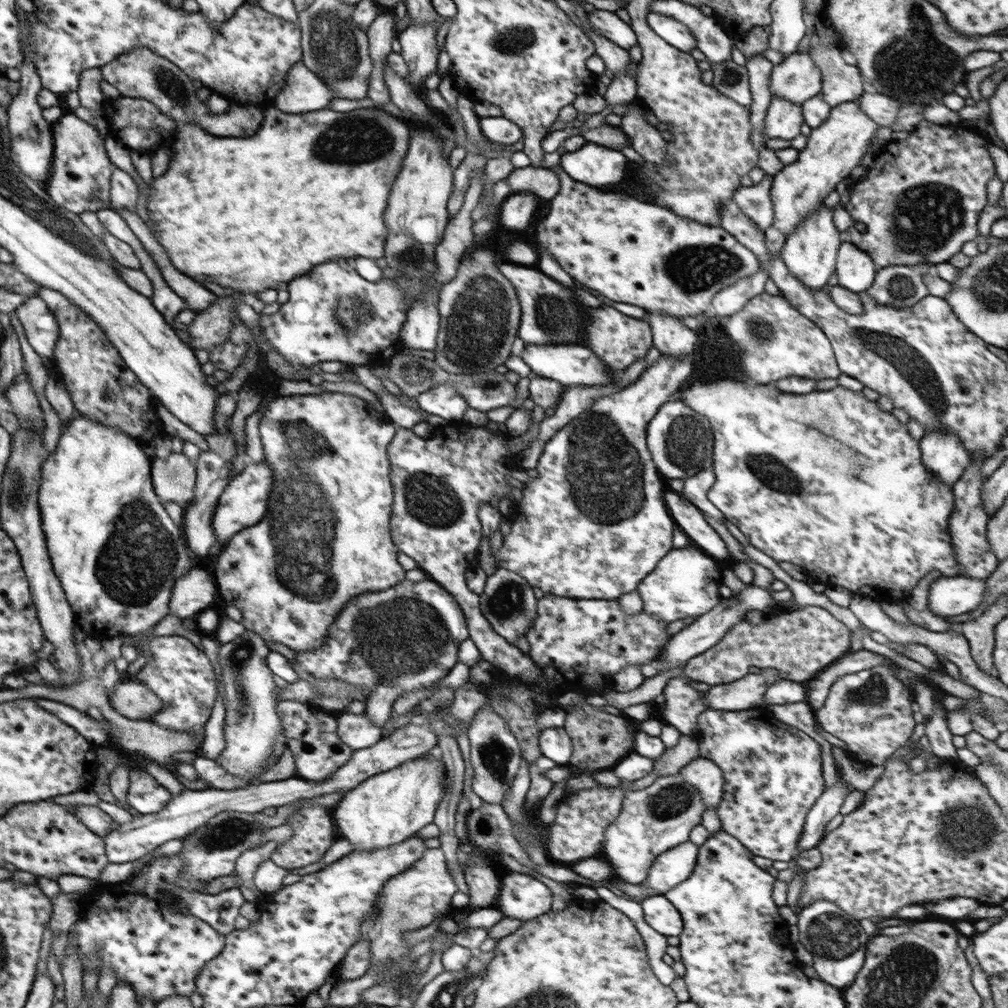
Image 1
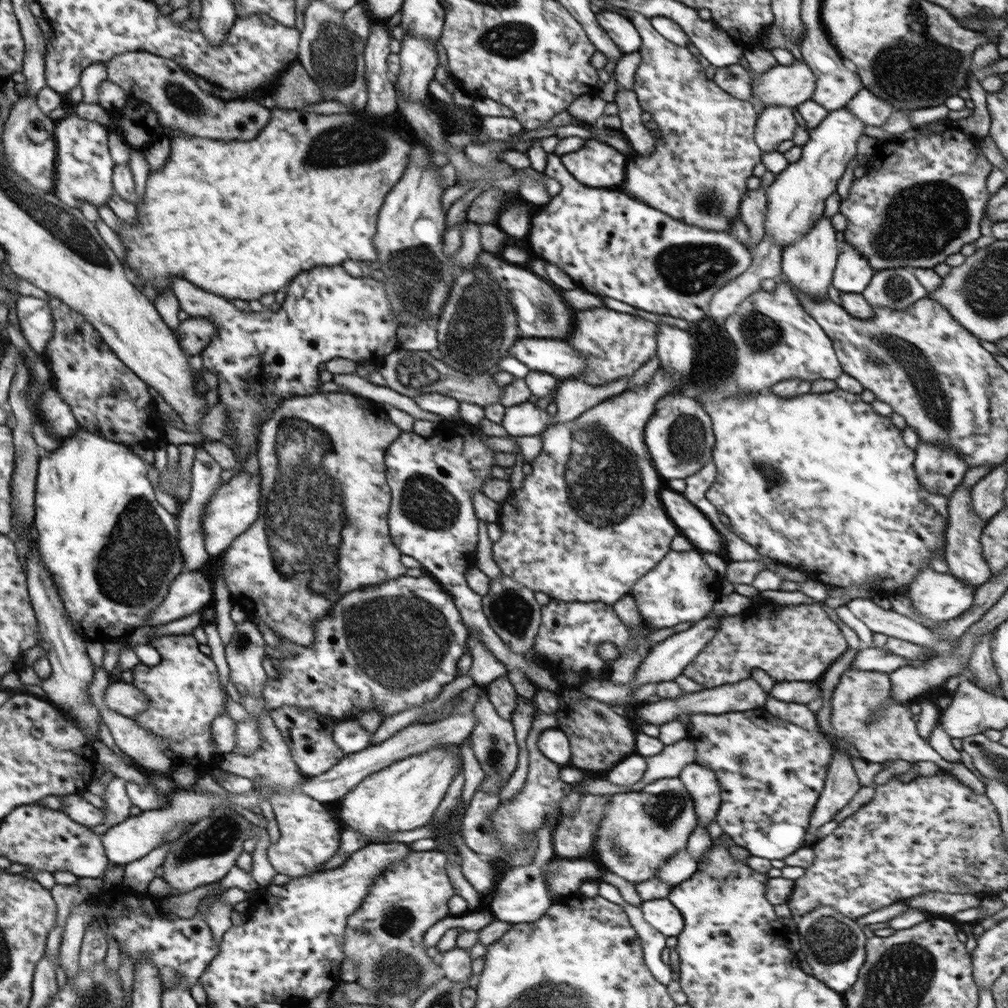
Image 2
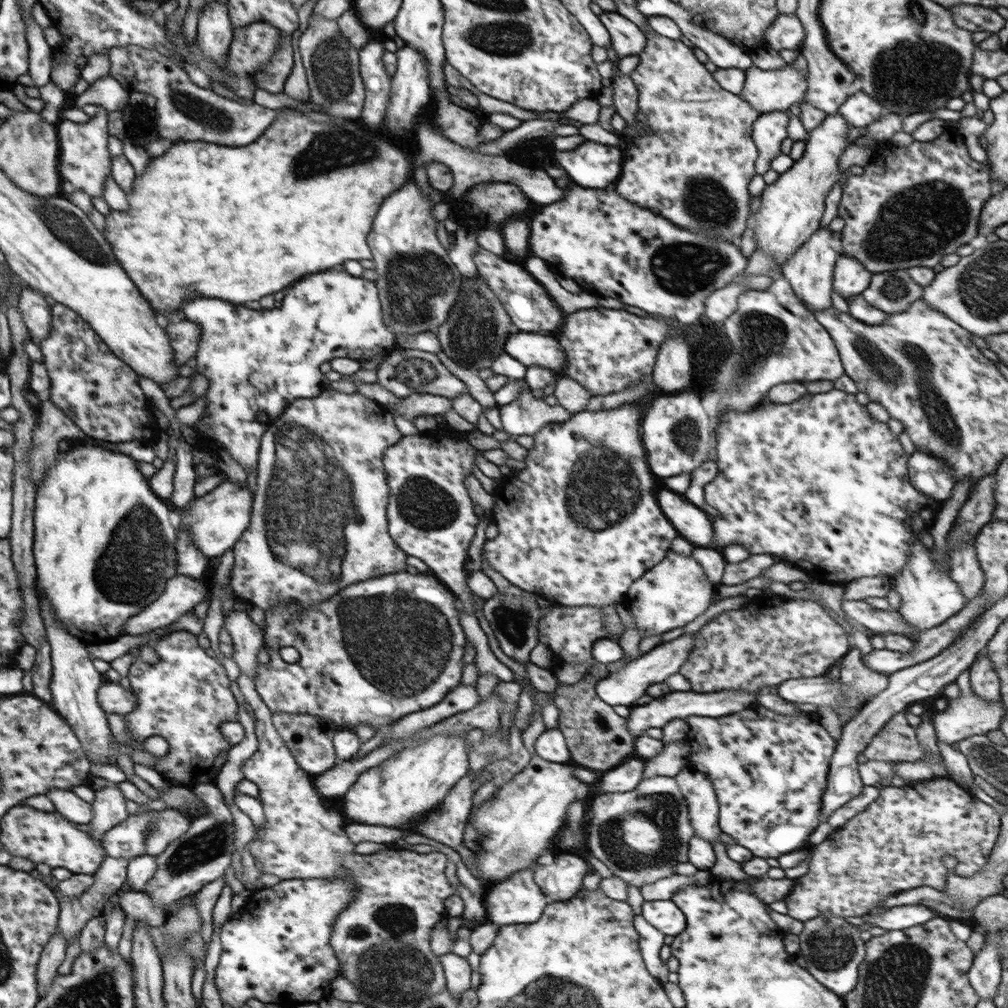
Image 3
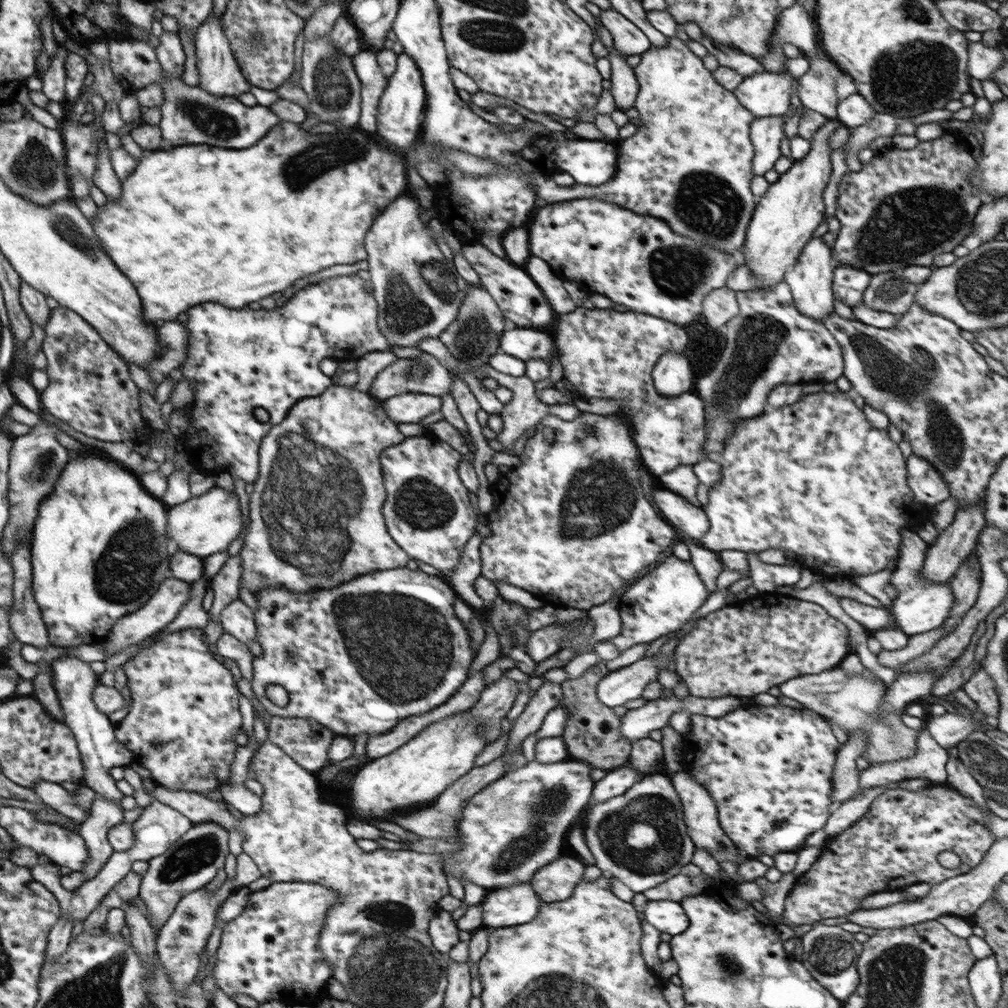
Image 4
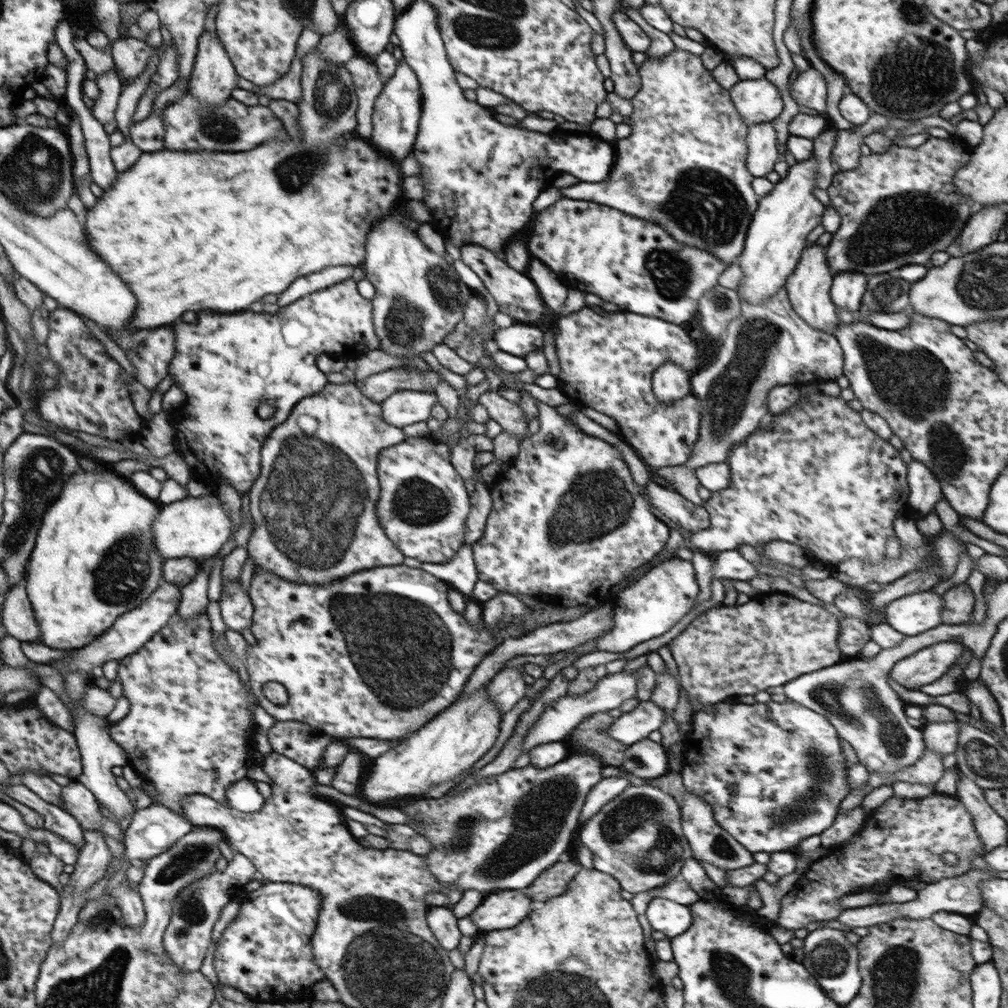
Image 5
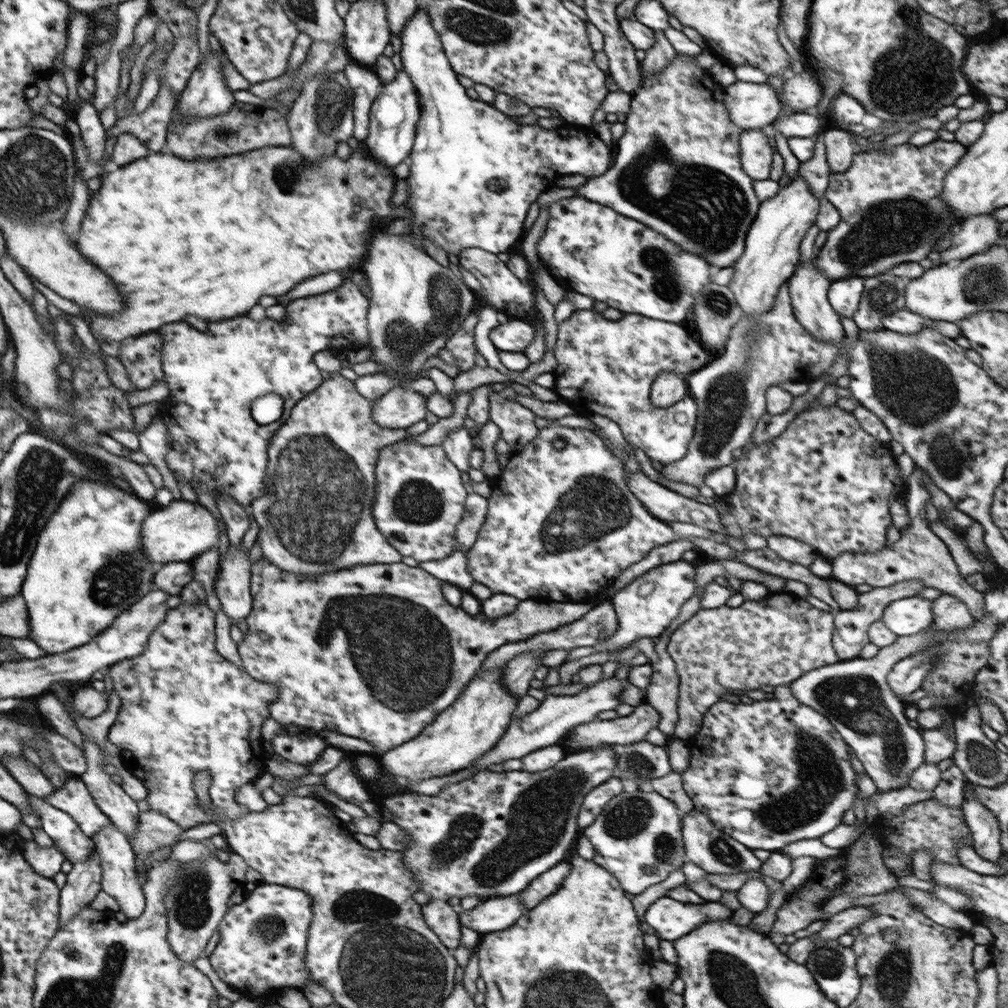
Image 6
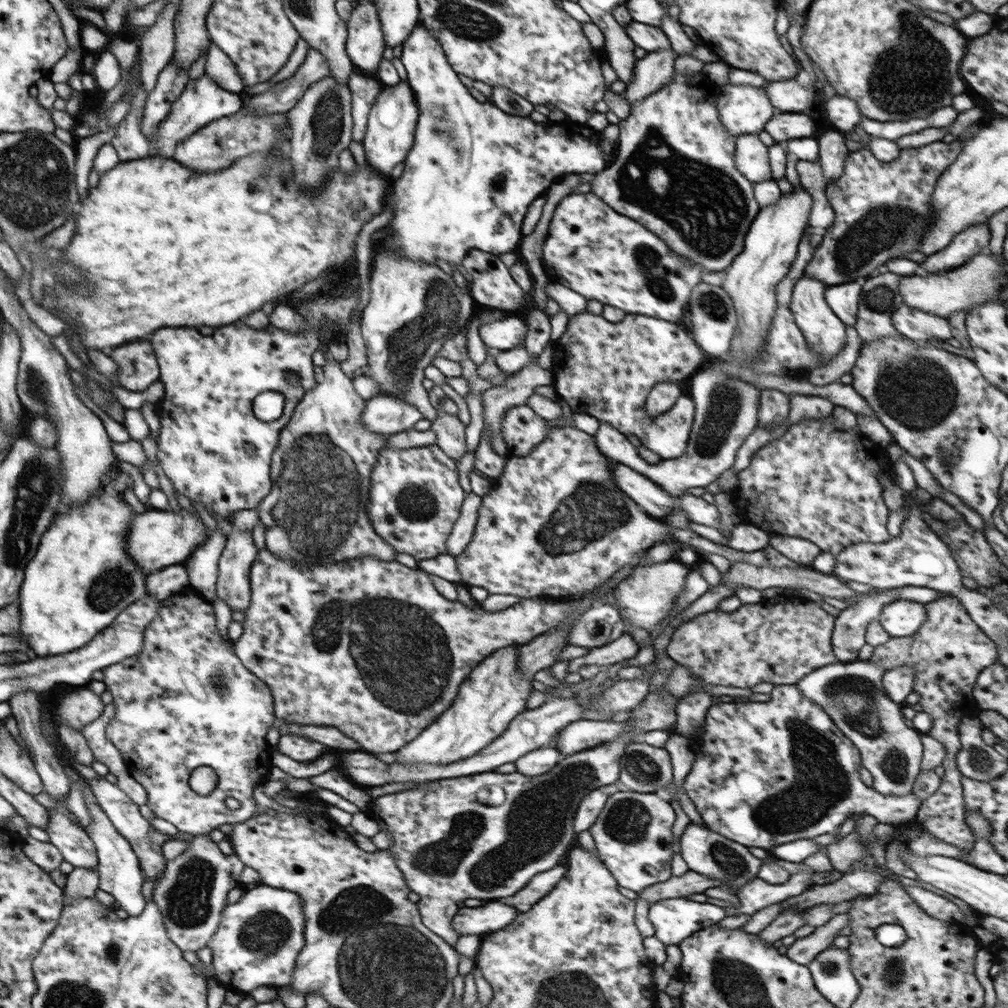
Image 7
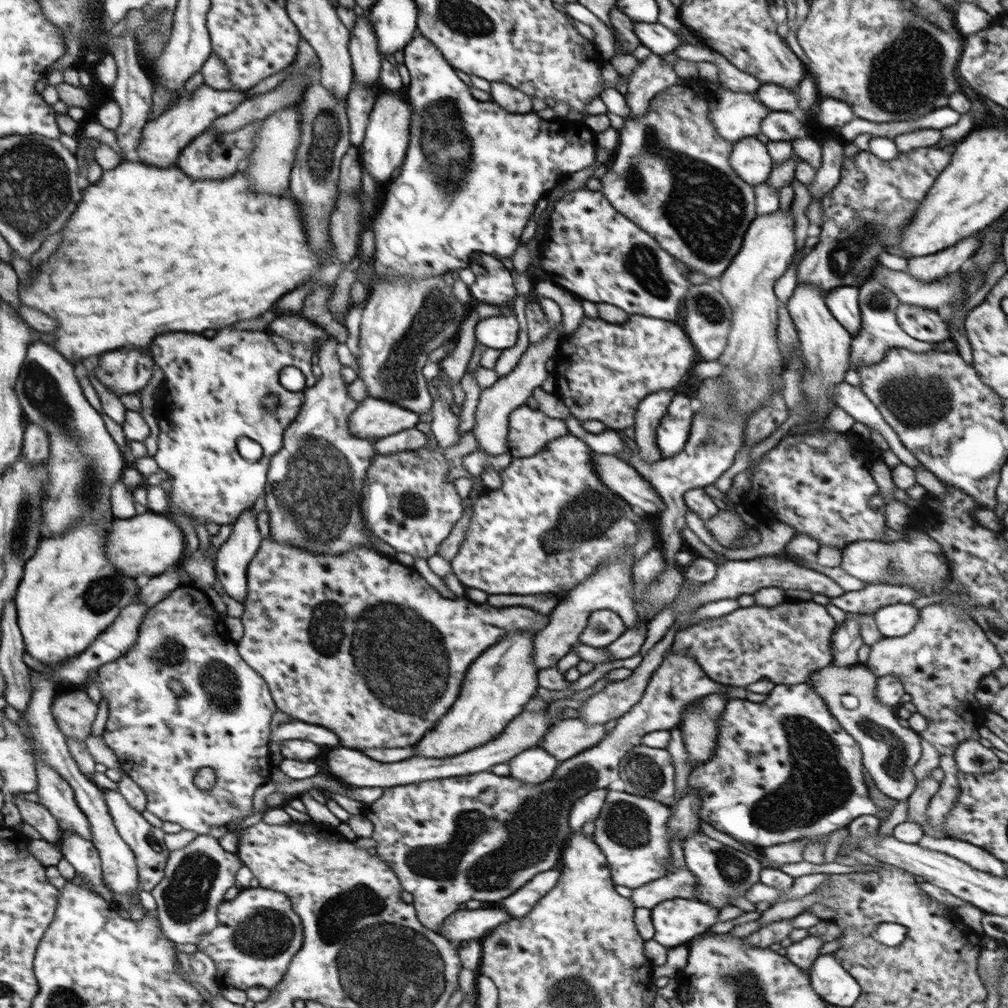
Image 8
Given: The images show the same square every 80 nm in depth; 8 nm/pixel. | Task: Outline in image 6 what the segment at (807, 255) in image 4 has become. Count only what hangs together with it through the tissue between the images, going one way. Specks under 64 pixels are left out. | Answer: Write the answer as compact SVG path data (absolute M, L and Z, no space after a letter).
M813 261L798 264L795 273L789 279L789 291L791 308L794 309L795 320L797 320L810 334L824 342L841 344L845 338L845 332L840 323L840 315L832 308L828 300L828 289L832 280L815 267Z

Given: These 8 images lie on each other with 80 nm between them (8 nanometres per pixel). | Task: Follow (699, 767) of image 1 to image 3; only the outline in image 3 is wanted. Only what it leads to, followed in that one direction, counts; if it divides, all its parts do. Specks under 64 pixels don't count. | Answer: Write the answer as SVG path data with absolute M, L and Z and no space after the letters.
M687 766L674 777L687 800L694 834L708 842L720 841L719 802L707 776Z

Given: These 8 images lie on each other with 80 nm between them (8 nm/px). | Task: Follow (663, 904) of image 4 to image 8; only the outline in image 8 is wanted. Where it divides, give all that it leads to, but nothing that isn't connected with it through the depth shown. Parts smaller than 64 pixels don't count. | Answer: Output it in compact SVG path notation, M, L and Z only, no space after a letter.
M673 898L665 900L651 908L651 916L655 933L653 939L668 948L688 943L694 937L707 932L710 927L717 922L719 909L710 906L696 898L690 900L687 898Z

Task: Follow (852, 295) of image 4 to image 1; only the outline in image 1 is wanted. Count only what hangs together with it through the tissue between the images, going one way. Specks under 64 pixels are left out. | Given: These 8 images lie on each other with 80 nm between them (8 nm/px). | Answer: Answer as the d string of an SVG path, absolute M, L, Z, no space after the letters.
M843 242L839 246L835 262L838 286L859 294L865 292L873 283L878 269L870 255L854 243Z

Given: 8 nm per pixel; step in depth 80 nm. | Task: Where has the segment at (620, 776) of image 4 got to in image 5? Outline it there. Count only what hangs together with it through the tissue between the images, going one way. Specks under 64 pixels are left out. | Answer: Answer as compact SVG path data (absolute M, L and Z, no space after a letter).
M613 776L600 779L586 795L579 821L588 822L605 804L622 794L629 784L630 781L624 777Z

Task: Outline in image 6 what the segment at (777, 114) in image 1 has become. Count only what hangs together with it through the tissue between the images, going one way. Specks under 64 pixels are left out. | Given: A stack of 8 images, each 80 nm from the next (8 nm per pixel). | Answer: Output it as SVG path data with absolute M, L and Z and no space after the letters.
M748 130L742 132L739 139L740 161L742 170L754 180L766 180L770 176L772 162L774 162L774 151L768 144L768 138L760 130Z

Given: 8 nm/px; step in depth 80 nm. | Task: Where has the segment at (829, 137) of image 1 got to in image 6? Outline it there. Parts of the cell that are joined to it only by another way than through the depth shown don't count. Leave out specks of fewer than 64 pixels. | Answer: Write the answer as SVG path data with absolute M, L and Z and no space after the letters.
M799 173L772 198L759 204L746 236L745 249L733 264L733 275L727 286L744 317L759 318L773 308L780 285L788 281L798 267L799 247L809 228L816 224L818 211L819 200Z

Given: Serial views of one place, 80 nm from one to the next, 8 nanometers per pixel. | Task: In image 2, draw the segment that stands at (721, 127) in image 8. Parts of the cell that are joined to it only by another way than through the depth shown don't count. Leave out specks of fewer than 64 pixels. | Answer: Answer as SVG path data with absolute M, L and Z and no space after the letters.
M745 56L740 60L740 65L748 71L751 80L752 97L758 99L758 101L762 101L764 107L786 106L797 108L799 105L811 99L814 90L816 90L814 73L805 61L795 59L790 65L778 64L759 75L753 73Z

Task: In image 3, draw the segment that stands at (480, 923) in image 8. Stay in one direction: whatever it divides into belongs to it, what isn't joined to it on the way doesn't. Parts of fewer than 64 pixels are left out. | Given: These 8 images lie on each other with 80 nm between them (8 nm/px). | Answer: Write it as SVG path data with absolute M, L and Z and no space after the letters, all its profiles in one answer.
M535 862L530 868L519 870L510 876L510 878L495 883L487 889L483 897L487 922L505 927L508 925L532 924L540 918L544 906L548 905L548 902L546 902L546 896L544 896L541 888L538 888L534 884L534 880L532 880L533 870L536 865L538 863Z

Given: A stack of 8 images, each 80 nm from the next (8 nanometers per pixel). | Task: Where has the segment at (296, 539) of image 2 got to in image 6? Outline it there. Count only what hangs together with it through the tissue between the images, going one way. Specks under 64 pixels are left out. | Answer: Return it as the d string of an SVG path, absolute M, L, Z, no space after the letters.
M340 371L329 372L330 377L323 380L322 384L307 394L301 401L298 401L291 410L291 415L287 421L274 433L268 445L268 464L265 476L266 492L260 498L253 500L250 506L250 513L253 519L259 524L260 530L257 536L258 544L262 548L262 557L267 558L272 565L278 566L278 569L290 571L296 576L320 576L328 574L328 571L348 570L352 566L364 566L364 564L392 564L401 562L402 555L392 546L384 535L375 525L372 505L374 502L374 493L376 488L375 466L379 457L379 452L385 446L402 442L409 434L405 429L382 428L373 421L371 401L364 398L355 387L355 384L346 379Z

